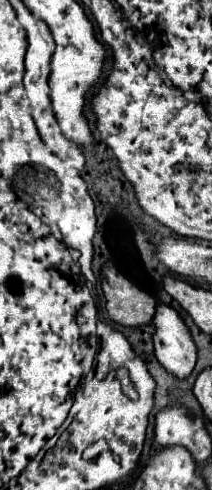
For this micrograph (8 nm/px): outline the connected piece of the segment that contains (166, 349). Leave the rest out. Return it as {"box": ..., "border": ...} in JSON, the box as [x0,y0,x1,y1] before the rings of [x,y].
{"box":[152,302,196,378],"border":[[[160,302],[152,324],[152,342],[158,362],[178,378],[190,376],[196,364],[196,344],[178,310]]]}

